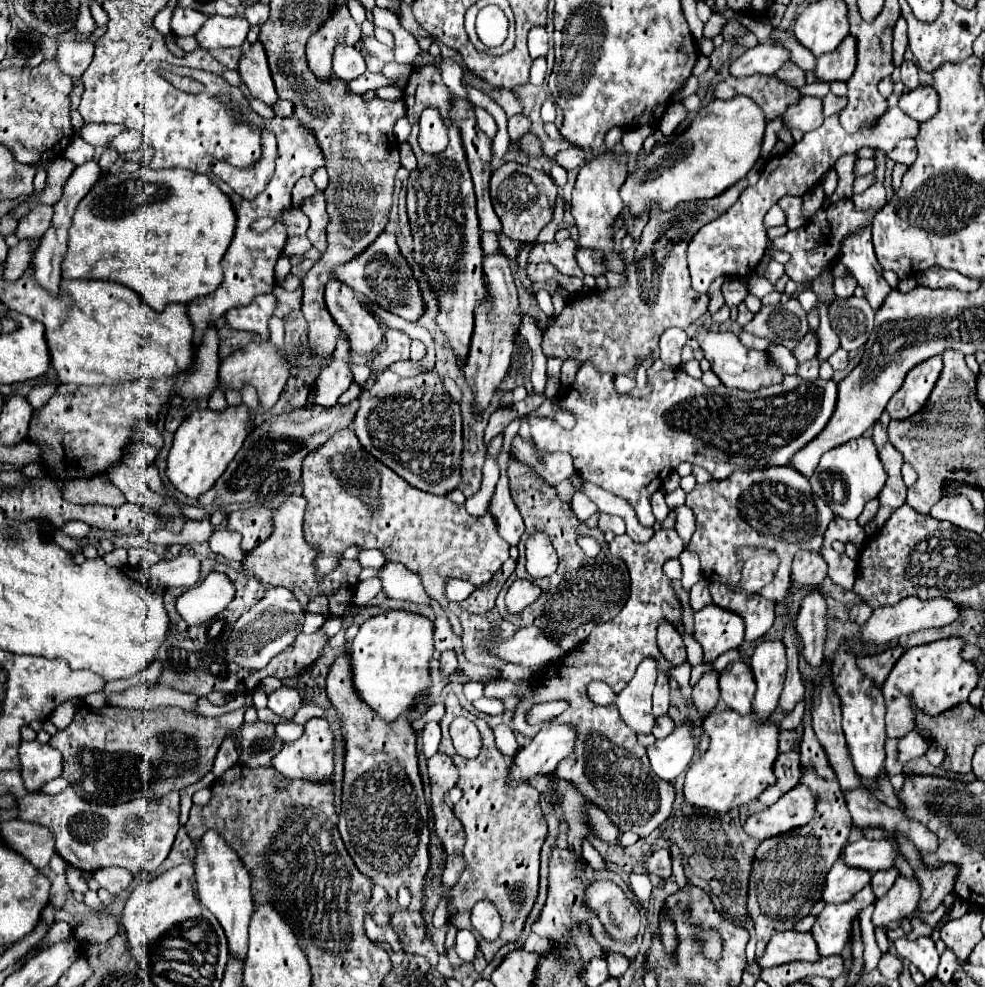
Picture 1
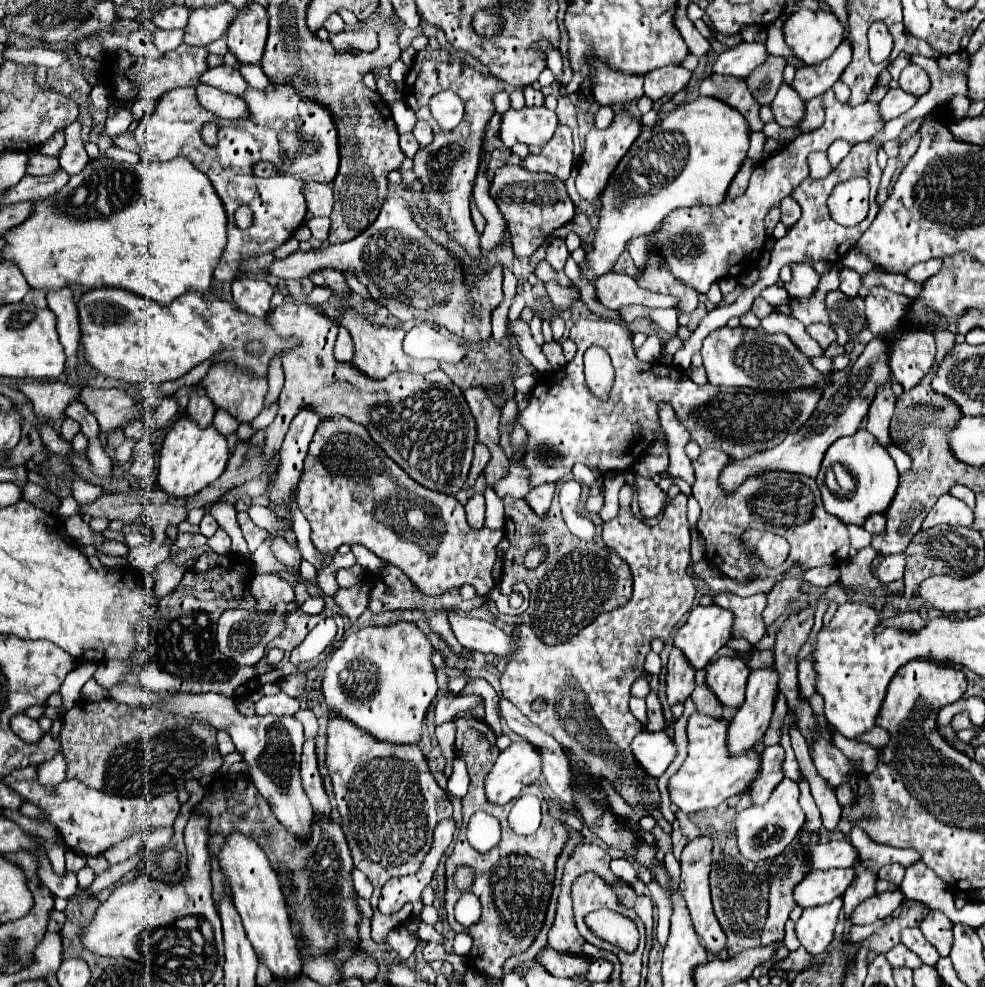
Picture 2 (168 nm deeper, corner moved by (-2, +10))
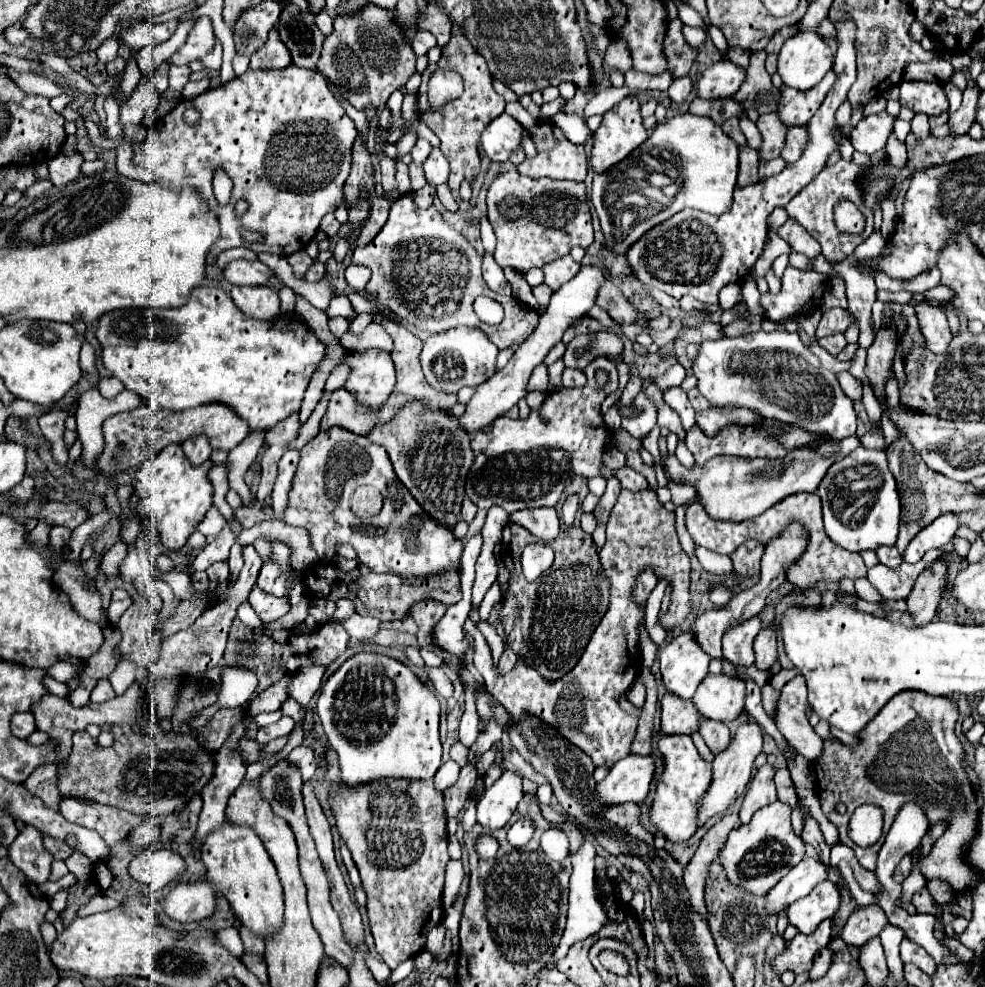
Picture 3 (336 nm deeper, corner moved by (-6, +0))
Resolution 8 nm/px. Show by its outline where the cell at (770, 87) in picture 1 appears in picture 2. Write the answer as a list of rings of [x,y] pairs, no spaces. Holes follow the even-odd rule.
[[[713,73],[701,81],[699,91],[701,91],[701,95],[715,97],[715,99],[729,103],[731,107],[737,107],[745,115],[745,119],[749,119],[749,125],[753,131],[763,131],[765,123],[759,117],[761,105],[755,101],[745,79]]]

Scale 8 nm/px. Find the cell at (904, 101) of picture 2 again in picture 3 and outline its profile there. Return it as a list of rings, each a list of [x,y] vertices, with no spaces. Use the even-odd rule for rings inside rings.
[[[887,111],[863,117],[855,125],[855,129],[851,129],[849,141],[859,153],[881,155],[885,151],[885,141],[889,137],[889,131],[893,129],[893,123],[895,117],[891,117]]]

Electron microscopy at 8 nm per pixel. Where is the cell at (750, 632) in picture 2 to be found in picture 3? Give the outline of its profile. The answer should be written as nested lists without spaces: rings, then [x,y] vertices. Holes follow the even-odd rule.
[[[753,617],[749,621],[743,621],[741,625],[729,629],[723,639],[723,655],[733,665],[749,667],[755,661],[753,655],[753,641],[757,633],[761,631],[761,619]]]

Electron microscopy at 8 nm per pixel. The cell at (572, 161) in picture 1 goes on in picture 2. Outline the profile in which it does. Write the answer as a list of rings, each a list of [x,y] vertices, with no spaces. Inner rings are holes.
[[[563,125],[557,127],[553,139],[543,147],[541,155],[529,155],[521,161],[521,167],[529,171],[545,171],[551,175],[557,175],[563,179],[573,169],[573,141],[571,131],[563,129]]]

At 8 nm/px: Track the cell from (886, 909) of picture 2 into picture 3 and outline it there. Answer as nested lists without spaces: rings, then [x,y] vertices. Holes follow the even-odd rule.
[[[873,905],[873,907],[857,907],[847,923],[841,929],[841,939],[847,945],[865,945],[865,941],[869,941],[869,937],[879,935],[879,931],[887,925],[887,917],[883,913],[881,907]]]

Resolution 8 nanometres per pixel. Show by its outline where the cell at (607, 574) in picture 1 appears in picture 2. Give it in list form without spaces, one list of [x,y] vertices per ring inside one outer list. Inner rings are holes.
[[[557,493],[545,517],[535,515],[535,511],[529,507],[525,499],[515,499],[511,495],[505,495],[503,503],[505,503],[505,537],[509,539],[511,547],[503,559],[503,575],[499,587],[501,593],[509,593],[511,583],[525,581],[531,589],[531,601],[527,611],[515,617],[501,615],[495,607],[495,601],[489,601],[487,603],[489,611],[495,617],[499,617],[509,625],[525,623],[535,631],[537,637],[553,645],[577,635],[577,631],[593,623],[601,613],[613,611],[613,607],[621,607],[629,601],[633,589],[629,565],[617,555],[615,549],[609,549],[603,543],[601,531],[597,531],[597,537],[591,543],[579,541],[563,521]],[[535,533],[539,533],[539,537],[535,537]],[[537,541],[545,541],[549,555],[539,567],[527,569],[523,563],[525,553]]]

